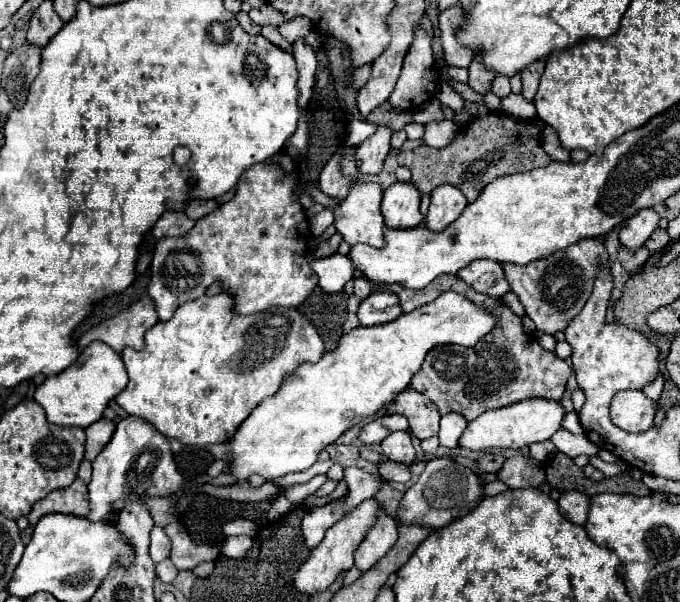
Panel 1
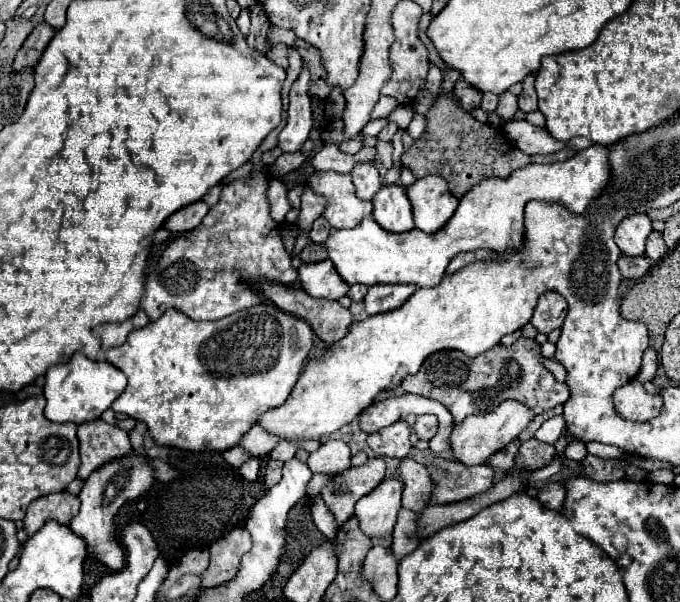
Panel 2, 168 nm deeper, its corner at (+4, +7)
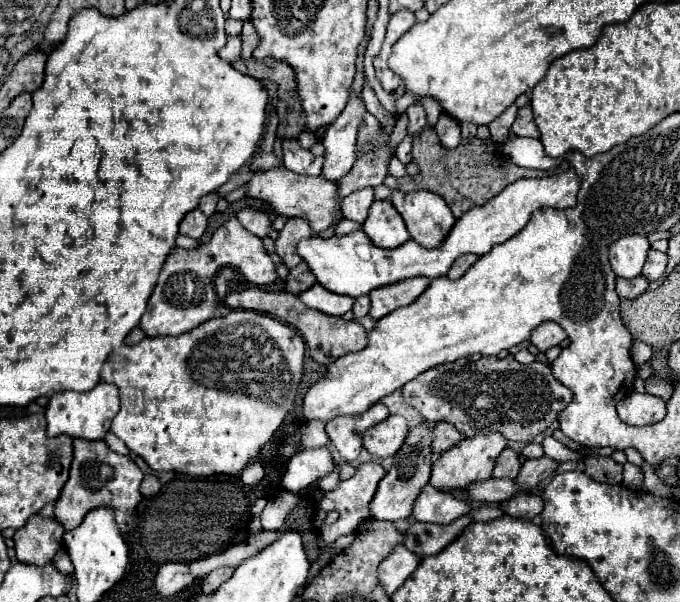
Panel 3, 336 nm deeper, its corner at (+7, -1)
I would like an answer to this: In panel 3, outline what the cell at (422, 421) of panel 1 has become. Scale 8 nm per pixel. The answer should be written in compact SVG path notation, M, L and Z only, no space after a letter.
M438 422L436 428L434 428L434 442L432 442L432 450L434 450L434 456L440 456L444 454L446 450L450 450L452 446L460 444L462 440L466 440L452 424L448 422Z

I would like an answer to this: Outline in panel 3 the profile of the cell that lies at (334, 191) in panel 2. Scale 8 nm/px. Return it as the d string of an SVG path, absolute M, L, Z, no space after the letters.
M284 166L272 170L256 170L252 178L246 182L246 196L264 202L276 214L286 218L304 218L308 220L314 234L326 230L332 220L340 214L340 200L336 198L336 182L328 182L322 176L300 176Z

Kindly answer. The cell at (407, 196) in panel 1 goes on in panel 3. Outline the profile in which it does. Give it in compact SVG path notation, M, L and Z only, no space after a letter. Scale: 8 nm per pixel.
M390 200L374 202L370 206L370 214L364 222L364 232L374 246L388 250L398 248L410 240L406 224Z

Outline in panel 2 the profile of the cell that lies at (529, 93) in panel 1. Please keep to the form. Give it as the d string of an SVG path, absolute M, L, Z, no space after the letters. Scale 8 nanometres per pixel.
M529 74L523 80L523 92L519 96L519 108L523 112L537 110L537 94L535 94L535 74Z

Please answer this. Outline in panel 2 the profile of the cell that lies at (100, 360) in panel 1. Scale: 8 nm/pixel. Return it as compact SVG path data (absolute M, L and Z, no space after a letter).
M75 352L75 356L67 364L51 366L45 374L43 394L47 398L45 416L51 422L75 422L83 424L95 420L107 410L113 400L125 390L127 378L119 368L115 368L107 360L91 360L83 352Z

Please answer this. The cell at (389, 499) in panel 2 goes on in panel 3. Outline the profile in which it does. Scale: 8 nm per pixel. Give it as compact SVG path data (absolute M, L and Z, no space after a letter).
M422 418L422 422L418 422L408 432L408 440L404 440L404 448L396 452L394 466L390 468L390 472L380 480L376 496L370 502L372 518L376 520L408 518L412 514L416 494L420 494L420 488L424 488L424 484L428 484L430 480L430 470L432 470L432 422Z

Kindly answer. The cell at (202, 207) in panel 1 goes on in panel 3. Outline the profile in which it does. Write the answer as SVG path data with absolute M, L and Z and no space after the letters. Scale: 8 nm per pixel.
M212 192L212 194L206 194L204 198L200 198L198 208L200 208L206 216L212 216L212 214L216 212L216 204L218 204L218 194Z

